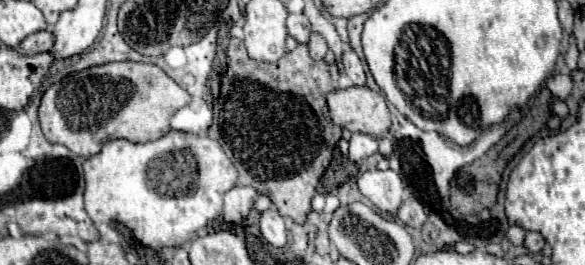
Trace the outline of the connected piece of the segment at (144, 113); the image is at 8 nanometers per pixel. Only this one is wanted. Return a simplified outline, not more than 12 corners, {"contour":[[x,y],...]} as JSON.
{"contour":[[110,62],[54,82],[38,120],[76,156],[150,142],[188,92]]}

